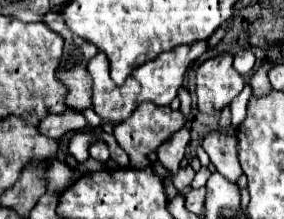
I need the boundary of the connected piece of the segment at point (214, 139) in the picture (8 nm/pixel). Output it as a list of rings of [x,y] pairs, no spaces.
[[[210,132],[206,134],[202,148],[210,156],[210,162],[216,166],[216,170],[230,182],[236,183],[242,174],[236,154],[236,134],[228,136],[224,132]]]

